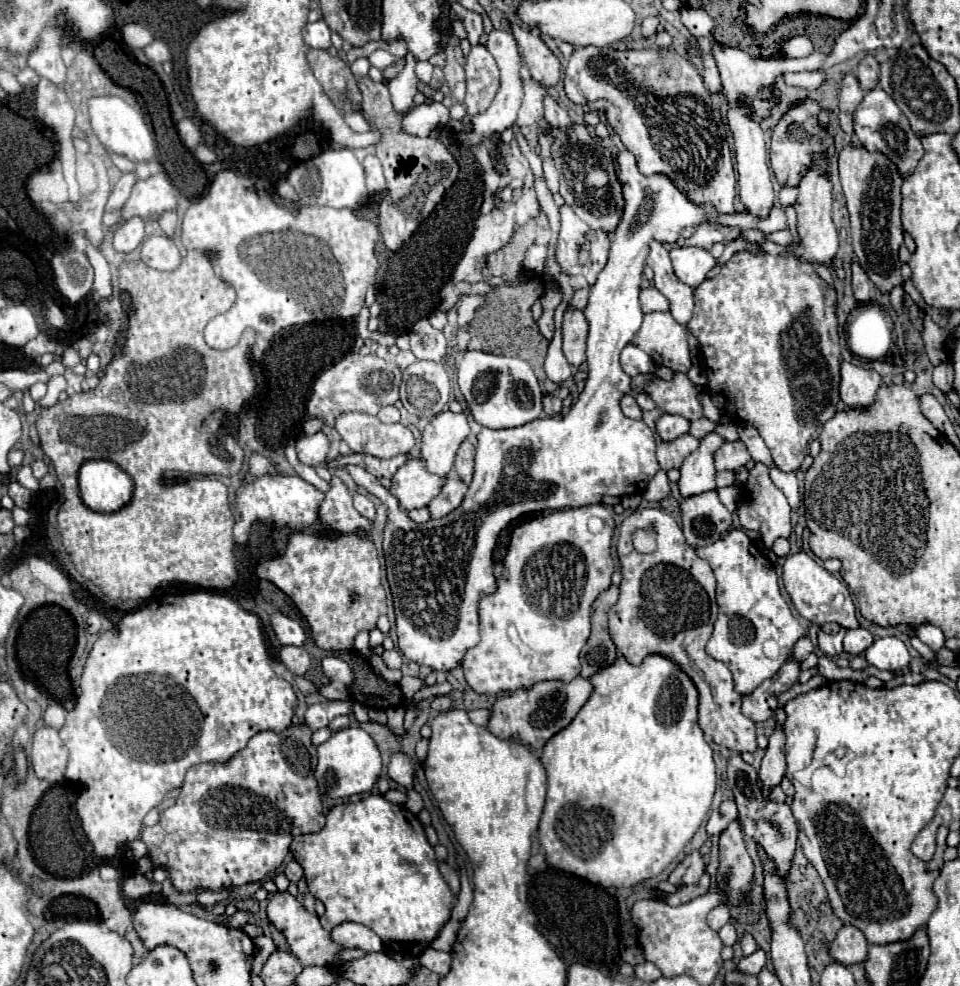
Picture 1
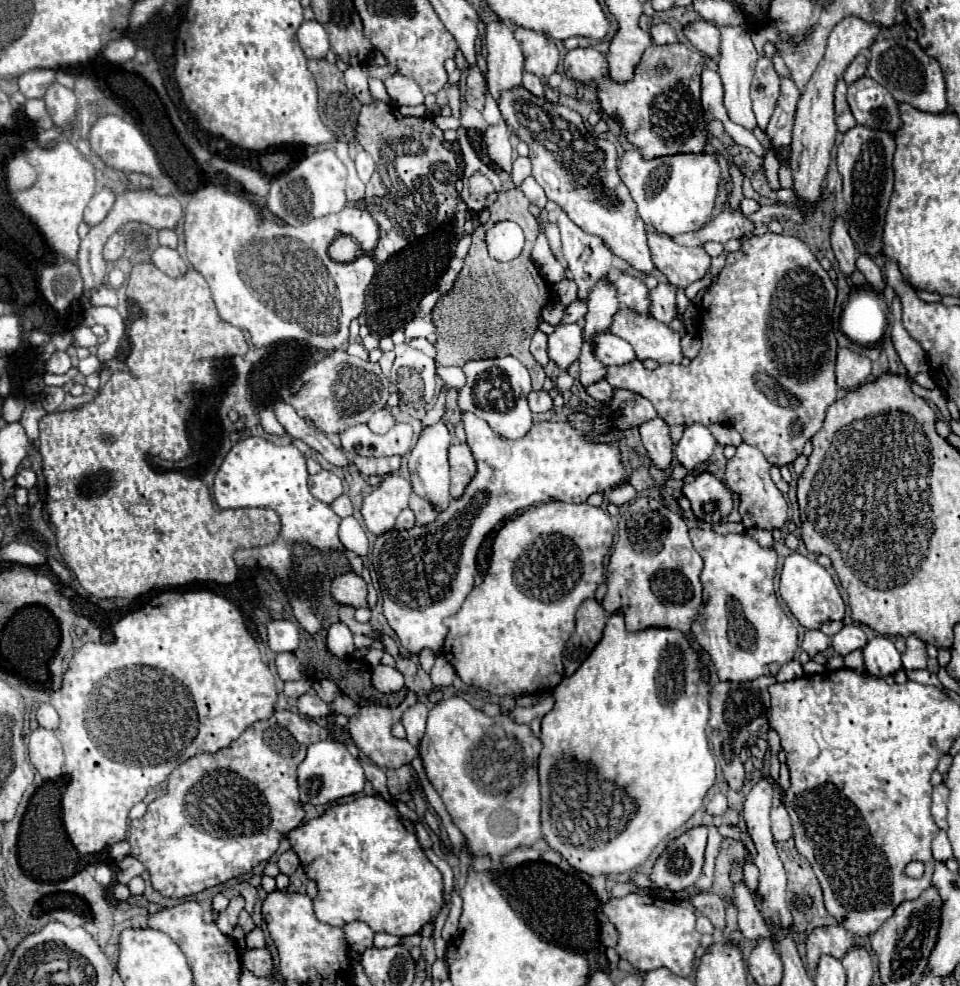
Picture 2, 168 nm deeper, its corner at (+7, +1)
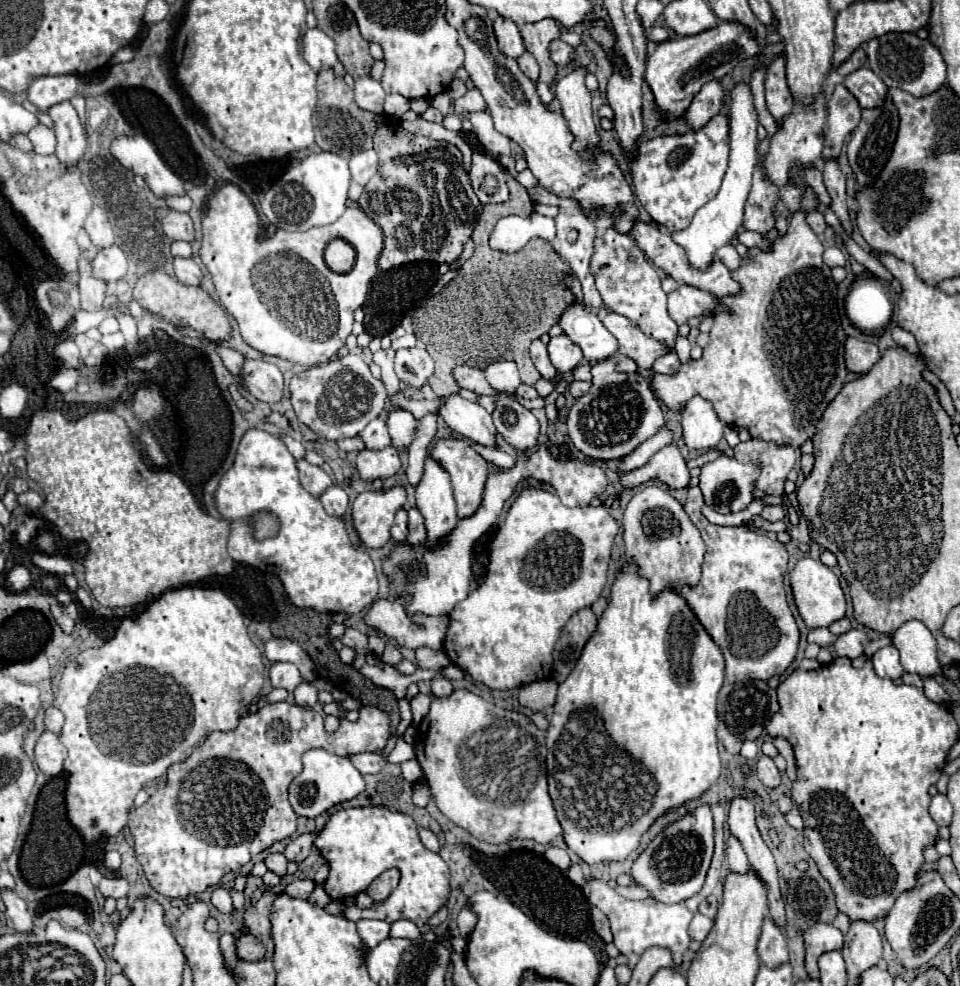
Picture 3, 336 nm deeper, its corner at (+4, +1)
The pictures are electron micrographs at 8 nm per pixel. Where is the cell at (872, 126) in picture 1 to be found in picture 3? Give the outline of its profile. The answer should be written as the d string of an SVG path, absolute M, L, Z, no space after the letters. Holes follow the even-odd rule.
M867 67L853 71L845 77L845 87L859 101L861 109L881 107L887 99L887 85Z

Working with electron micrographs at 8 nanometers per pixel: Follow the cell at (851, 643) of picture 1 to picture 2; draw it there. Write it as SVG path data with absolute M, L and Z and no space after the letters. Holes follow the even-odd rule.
M844 625L834 637L832 637L832 647L838 655L846 657L848 653L862 649L866 645L866 635L858 625Z

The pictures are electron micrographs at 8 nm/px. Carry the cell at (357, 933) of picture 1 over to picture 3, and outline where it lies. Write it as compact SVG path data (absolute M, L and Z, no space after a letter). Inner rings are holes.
M359 919L357 921L357 933L367 949L373 949L377 943L389 937L389 923L377 921L377 919Z

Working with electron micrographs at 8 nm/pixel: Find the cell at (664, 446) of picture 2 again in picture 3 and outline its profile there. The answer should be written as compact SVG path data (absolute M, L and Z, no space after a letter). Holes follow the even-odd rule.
M667 445L667 447L659 449L649 459L647 465L643 465L641 469L635 469L631 473L625 473L621 477L621 483L625 487L637 487L637 485L641 485L645 481L651 481L651 479L659 479L673 489L687 487L689 469L687 469L685 459L681 457L681 453L675 445Z

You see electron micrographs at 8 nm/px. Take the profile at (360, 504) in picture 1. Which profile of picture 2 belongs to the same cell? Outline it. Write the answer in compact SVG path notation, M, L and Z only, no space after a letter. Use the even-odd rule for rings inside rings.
M340 495L340 499L334 499L334 501L330 503L330 507L332 507L332 511L334 511L338 517L348 517L348 515L352 515L352 503L350 503L350 499L348 499L346 495Z

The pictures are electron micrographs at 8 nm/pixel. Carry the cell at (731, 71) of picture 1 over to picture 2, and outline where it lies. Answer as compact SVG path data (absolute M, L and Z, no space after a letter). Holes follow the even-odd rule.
M704 19L694 21L686 27L682 27L686 39L704 55L716 57L720 53L720 31L714 23L708 23Z

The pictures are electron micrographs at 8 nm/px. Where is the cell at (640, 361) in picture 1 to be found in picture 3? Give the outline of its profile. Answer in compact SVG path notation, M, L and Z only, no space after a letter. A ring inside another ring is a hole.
M573 303L565 309L559 325L575 343L579 343L589 363L605 361L613 357L619 349L617 339L607 331L599 317L595 313L589 313L579 303Z

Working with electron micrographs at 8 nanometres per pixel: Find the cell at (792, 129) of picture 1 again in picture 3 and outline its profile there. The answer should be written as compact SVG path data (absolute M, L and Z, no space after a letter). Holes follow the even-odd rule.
M783 57L775 59L771 67L767 69L765 75L765 99L767 99L767 109L775 117L775 121L781 125L785 117L791 115L793 109L793 95L789 91L787 79L785 79L785 61Z

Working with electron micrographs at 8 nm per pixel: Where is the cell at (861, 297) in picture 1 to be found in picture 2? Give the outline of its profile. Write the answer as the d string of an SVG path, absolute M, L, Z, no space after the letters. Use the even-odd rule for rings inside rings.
M844 217L834 219L830 241L832 241L832 251L838 259L838 265L844 271L844 275L848 277L856 269L856 265L854 265L856 263L856 249L854 249L854 241L848 233L848 225L846 225Z

